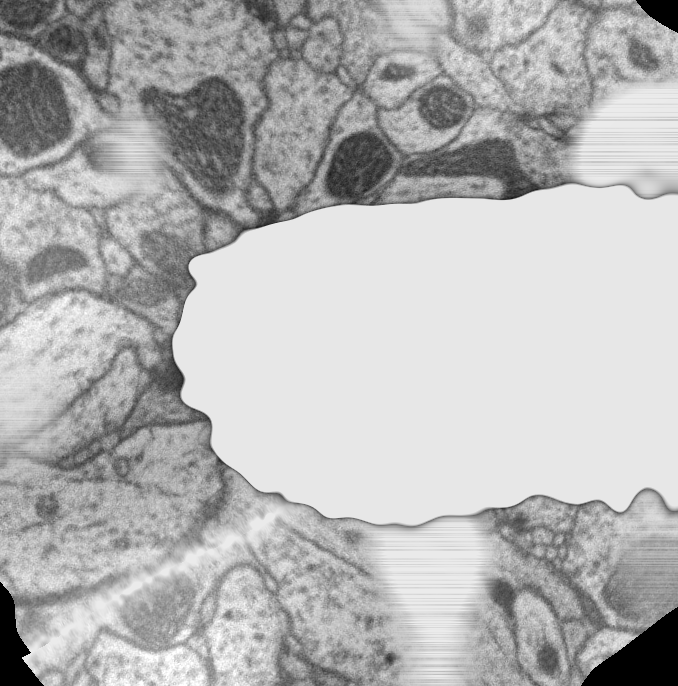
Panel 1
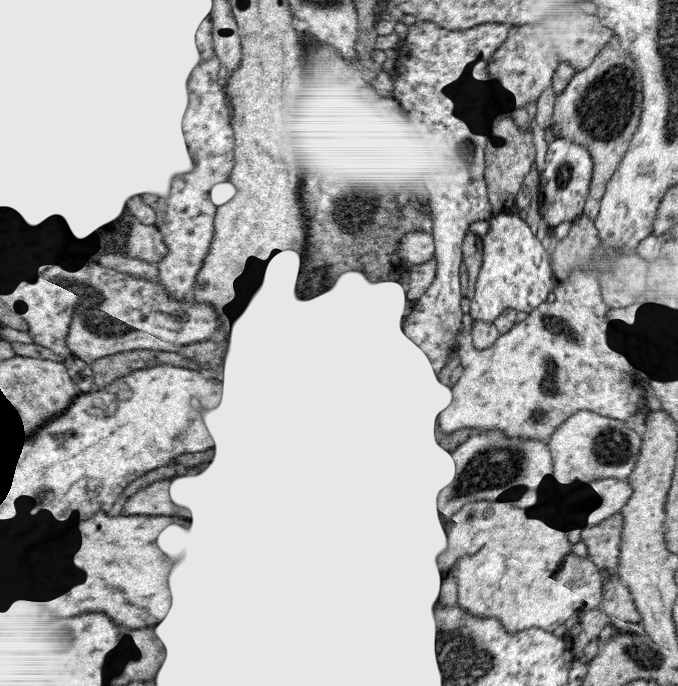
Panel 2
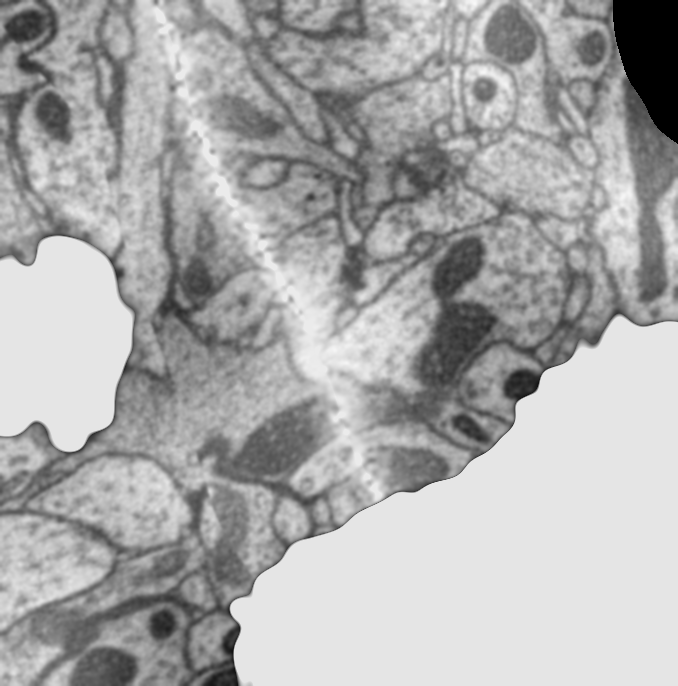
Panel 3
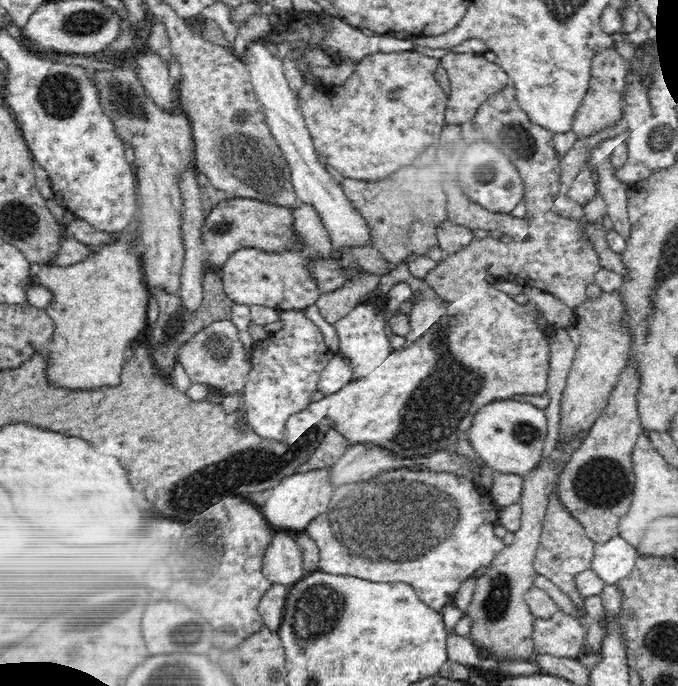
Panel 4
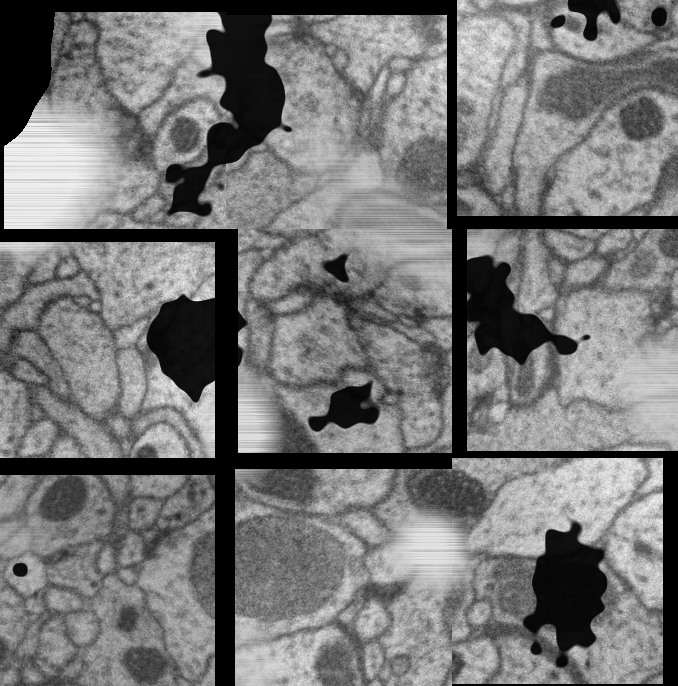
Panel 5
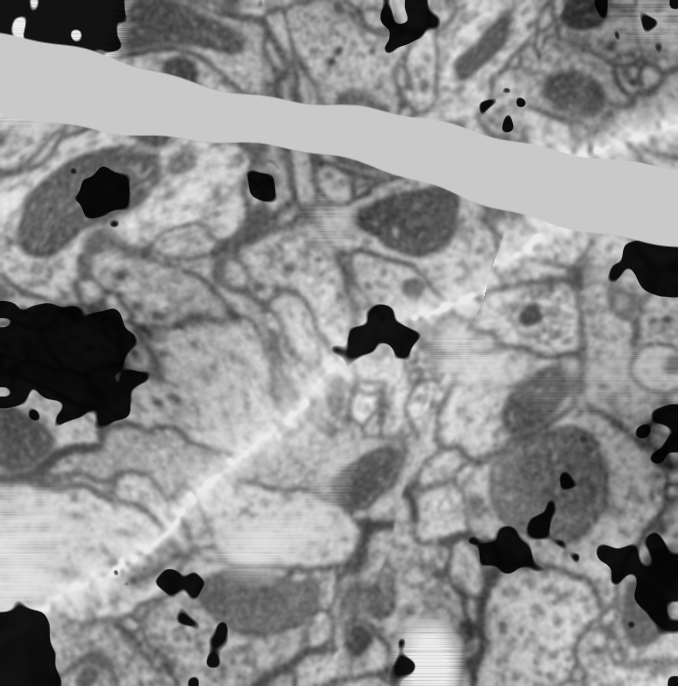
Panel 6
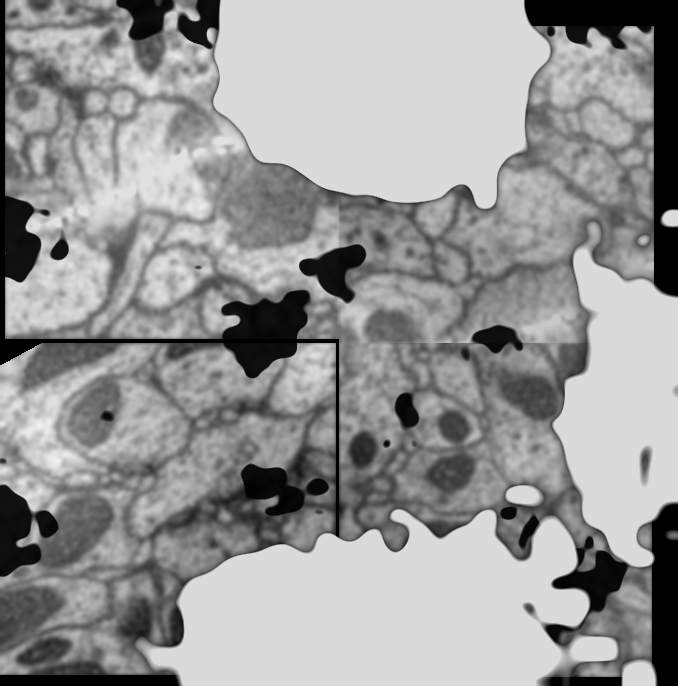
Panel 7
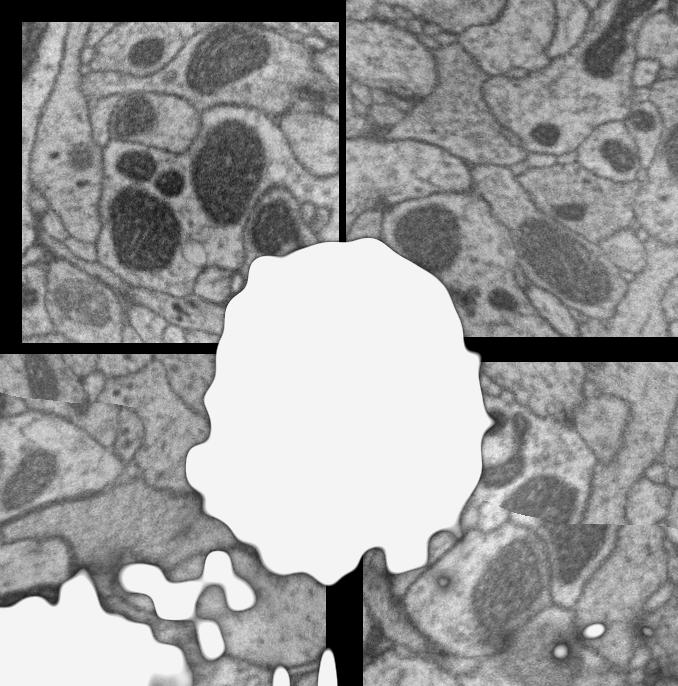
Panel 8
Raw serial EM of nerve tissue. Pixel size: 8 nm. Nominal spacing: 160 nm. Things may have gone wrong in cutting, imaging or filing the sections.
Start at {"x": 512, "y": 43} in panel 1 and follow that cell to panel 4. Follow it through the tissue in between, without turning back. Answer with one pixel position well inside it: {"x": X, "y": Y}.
{"x": 658, "y": 492}

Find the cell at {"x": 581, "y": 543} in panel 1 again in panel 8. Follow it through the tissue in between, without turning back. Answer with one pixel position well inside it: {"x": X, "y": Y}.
{"x": 518, "y": 42}

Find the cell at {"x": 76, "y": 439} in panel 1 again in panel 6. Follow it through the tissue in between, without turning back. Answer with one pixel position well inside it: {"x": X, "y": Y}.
{"x": 253, "y": 527}

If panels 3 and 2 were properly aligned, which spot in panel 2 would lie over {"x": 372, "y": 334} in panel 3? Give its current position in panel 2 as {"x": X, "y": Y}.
{"x": 469, "y": 405}

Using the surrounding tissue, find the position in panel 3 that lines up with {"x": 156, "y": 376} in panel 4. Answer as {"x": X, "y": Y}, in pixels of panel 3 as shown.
{"x": 193, "y": 356}

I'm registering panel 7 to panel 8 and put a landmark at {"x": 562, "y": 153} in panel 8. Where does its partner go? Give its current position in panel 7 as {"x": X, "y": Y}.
{"x": 399, "y": 448}

